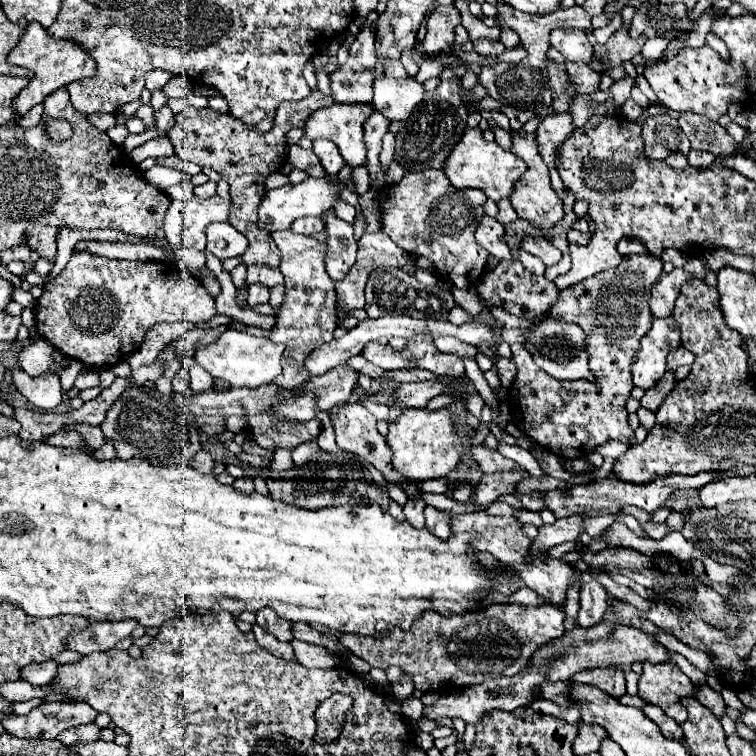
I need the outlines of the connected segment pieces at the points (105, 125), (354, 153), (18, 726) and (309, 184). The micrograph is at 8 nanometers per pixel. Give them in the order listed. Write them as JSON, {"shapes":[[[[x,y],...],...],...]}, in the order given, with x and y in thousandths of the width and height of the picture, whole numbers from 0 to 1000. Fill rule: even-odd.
{"shapes":[[[[126,151],[126,153],[115,153],[115,159],[118,159],[131,175],[142,175],[144,169],[152,167],[152,153],[149,153],[149,151]]],[[[440,138],[433,143],[417,146],[403,159],[403,180],[411,185],[433,183],[446,190],[451,198],[454,212],[462,220],[478,220],[483,217],[483,190],[480,190],[480,161],[493,151],[493,138]]],[[[62,929],[33,947],[7,947],[1,958],[22,976],[73,979],[81,966],[123,955],[128,939],[115,929]]],[[[409,233],[398,243],[380,243],[374,249],[356,251],[343,275],[343,302],[353,304],[353,307],[382,304],[385,294],[393,288],[425,286],[430,278],[440,275],[443,265],[451,259],[451,254],[454,254],[454,243],[451,243],[448,233],[427,233],[427,235]]]]}

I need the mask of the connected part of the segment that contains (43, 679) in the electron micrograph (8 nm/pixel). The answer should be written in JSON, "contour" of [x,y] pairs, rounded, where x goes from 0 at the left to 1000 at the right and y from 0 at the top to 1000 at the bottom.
{"contour":[[[62,873],[57,878],[41,878],[41,881],[30,884],[30,897],[28,899],[36,899],[41,905],[65,907],[75,894],[75,884],[78,884],[78,878],[73,873]]]}

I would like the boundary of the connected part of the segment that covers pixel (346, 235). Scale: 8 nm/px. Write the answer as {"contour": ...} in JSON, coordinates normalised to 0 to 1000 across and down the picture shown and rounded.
{"contour":[[[433,280],[433,299],[430,299],[435,315],[433,315],[433,339],[430,339],[430,352],[433,362],[438,365],[440,373],[454,370],[459,365],[462,354],[470,349],[470,336],[472,336],[472,320],[467,315],[467,299],[448,291],[438,280]]]}

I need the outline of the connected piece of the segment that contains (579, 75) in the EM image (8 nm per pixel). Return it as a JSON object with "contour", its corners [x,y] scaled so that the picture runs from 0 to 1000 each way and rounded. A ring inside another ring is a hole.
{"contour":[[[747,82],[747,90],[755,101],[755,108],[769,119],[769,124],[784,124],[792,119],[795,95],[787,95],[769,82]]]}

